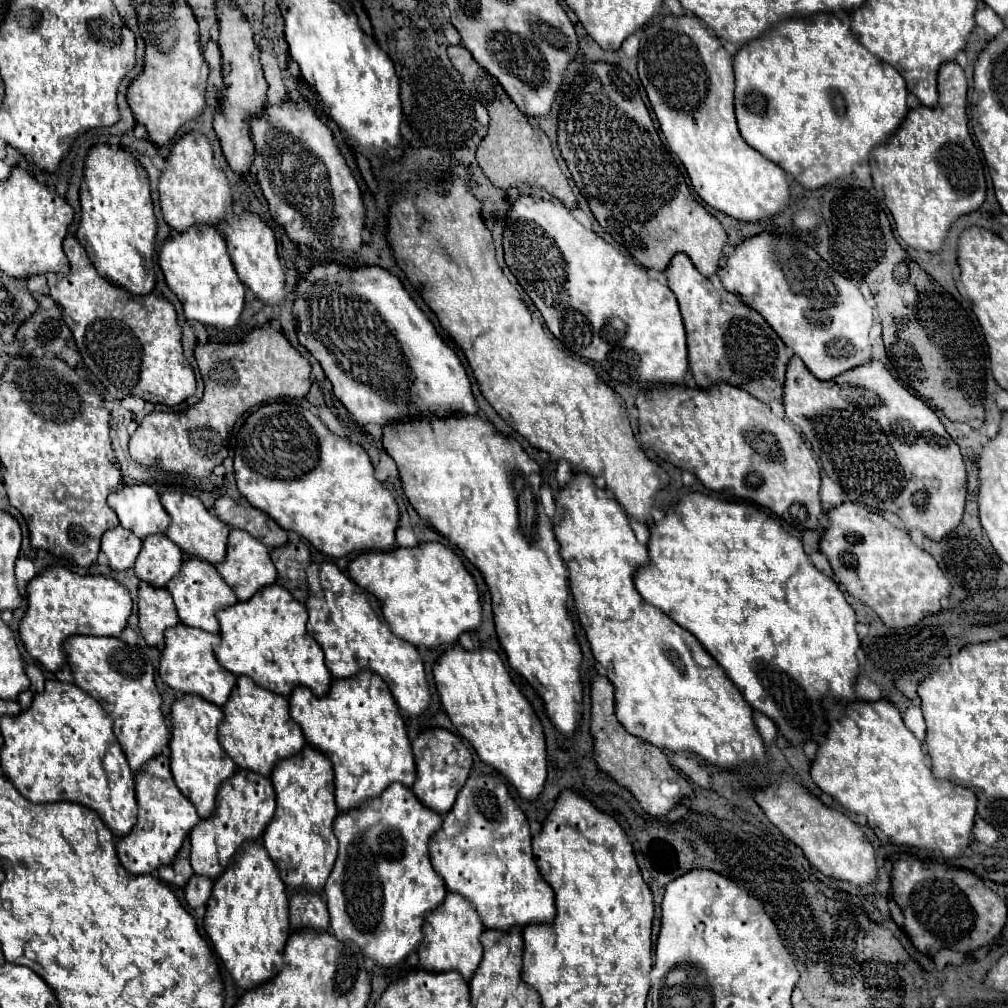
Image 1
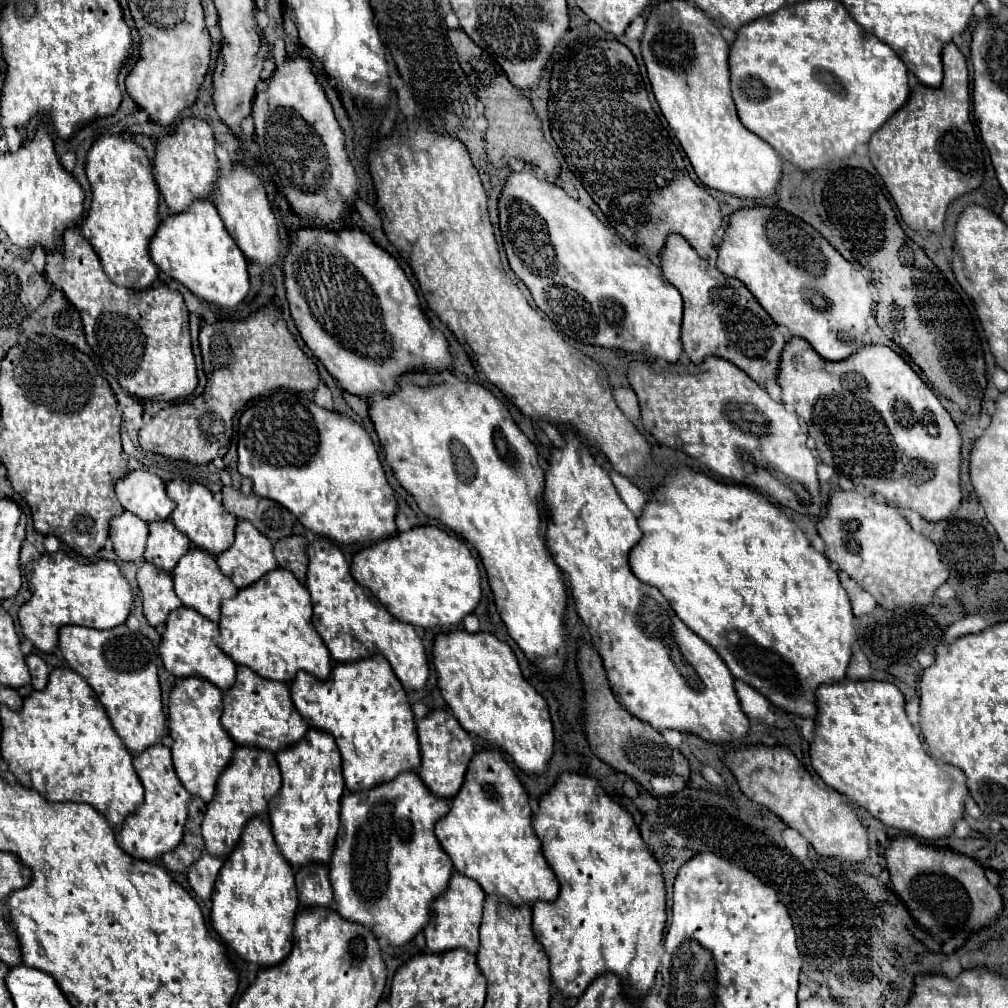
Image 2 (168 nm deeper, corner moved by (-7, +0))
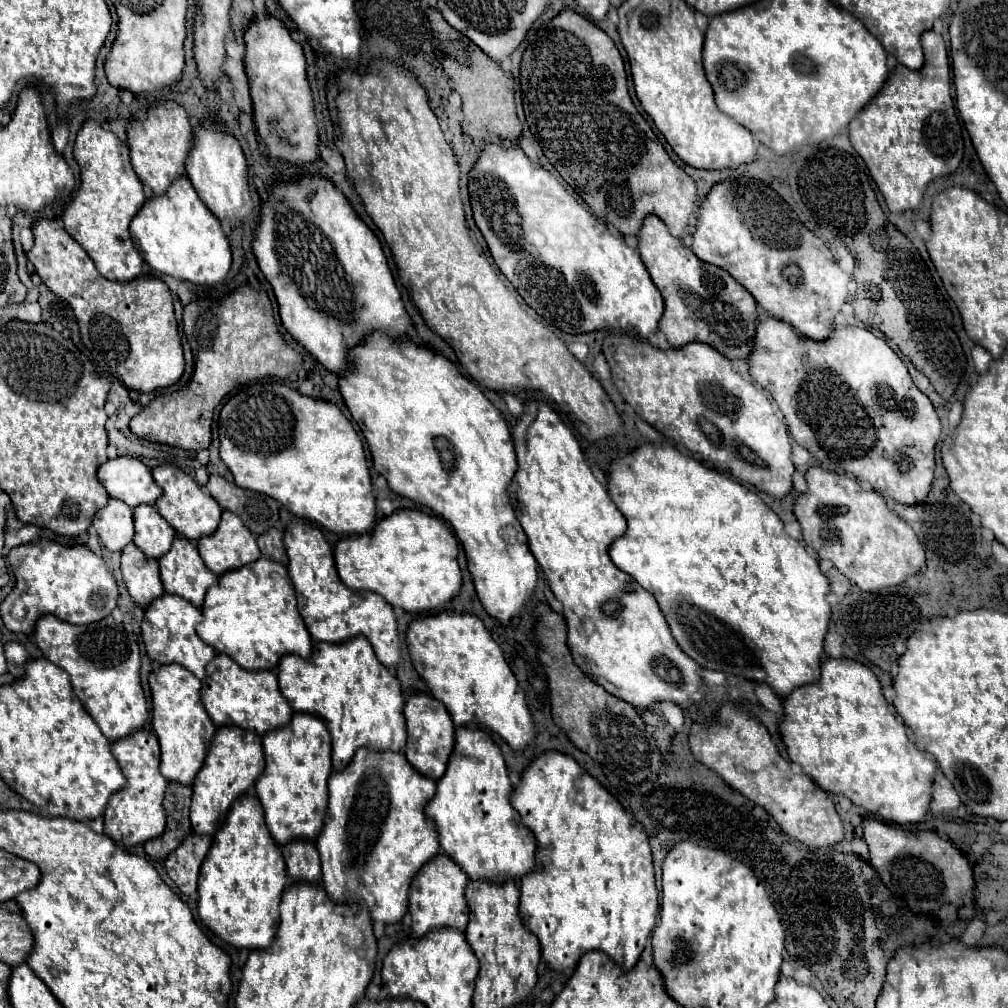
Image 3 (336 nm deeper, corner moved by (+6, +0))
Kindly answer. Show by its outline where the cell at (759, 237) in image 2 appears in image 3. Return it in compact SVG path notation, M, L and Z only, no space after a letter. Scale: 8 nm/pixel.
M728 177L708 191L698 207L692 251L698 259L726 269L740 285L752 293L752 297L762 309L766 309L768 315L790 323L810 339L826 339L834 327L834 315L846 303L850 277L846 277L846 273L838 267L830 249L814 233L804 229L798 215L792 213L788 203L760 179Z

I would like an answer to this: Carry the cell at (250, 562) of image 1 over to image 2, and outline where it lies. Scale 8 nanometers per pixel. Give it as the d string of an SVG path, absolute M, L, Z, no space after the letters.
M239 521L235 529L235 543L217 557L217 565L237 589L245 589L259 581L265 573L277 569L277 559L273 555L271 541L251 523Z

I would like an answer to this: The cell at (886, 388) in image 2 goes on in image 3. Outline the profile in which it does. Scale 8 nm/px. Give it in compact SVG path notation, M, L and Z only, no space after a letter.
M762 315L758 319L758 325L756 325L756 339L754 339L754 349L752 353L748 355L746 359L748 363L748 373L750 377L760 385L764 387L776 401L776 405L780 407L786 423L788 423L788 429L790 429L790 435L794 437L796 443L800 443L802 447L806 447L810 451L810 455L826 469L830 471L836 471L836 473L852 473L856 479L868 483L872 489L876 491L884 491L884 495L896 499L898 503L904 503L904 505L914 505L914 503L922 503L930 491L930 485L932 485L932 479L934 479L934 447L936 447L936 441L938 441L938 435L940 435L940 419L930 403L930 399L912 383L912 377L906 369L906 365L900 361L900 357L888 347L888 343L880 337L876 337L872 331L868 331L866 327L854 327L854 325L834 325L828 339L824 341L814 341L814 339L808 339L804 337L802 333L798 333L792 325L784 323L784 321L778 321L770 315Z

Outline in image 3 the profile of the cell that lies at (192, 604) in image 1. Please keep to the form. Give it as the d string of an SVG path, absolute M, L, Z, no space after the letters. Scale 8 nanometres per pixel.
M176 537L170 551L164 553L158 563L164 591L180 595L196 607L202 605L208 587L218 581L218 577L204 565L196 545L184 537Z

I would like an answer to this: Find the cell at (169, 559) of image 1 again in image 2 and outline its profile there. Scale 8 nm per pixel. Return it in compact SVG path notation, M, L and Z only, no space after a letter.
M167 519L163 523L149 525L149 537L147 537L143 559L153 563L157 569L171 573L179 563L179 559L189 549L191 549L189 539L181 531L177 531L173 523Z

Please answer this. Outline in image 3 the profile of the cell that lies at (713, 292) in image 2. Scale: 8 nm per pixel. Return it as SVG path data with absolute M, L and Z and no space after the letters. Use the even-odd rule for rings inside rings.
M648 215L644 219L636 237L642 261L664 299L664 315L658 329L668 337L670 345L682 347L696 339L720 349L728 359L746 359L754 347L758 323L756 299L730 273L700 261L690 247L670 235L668 227L656 219L656 215ZM708 303L714 305L710 307ZM710 317L716 323L710 325Z

